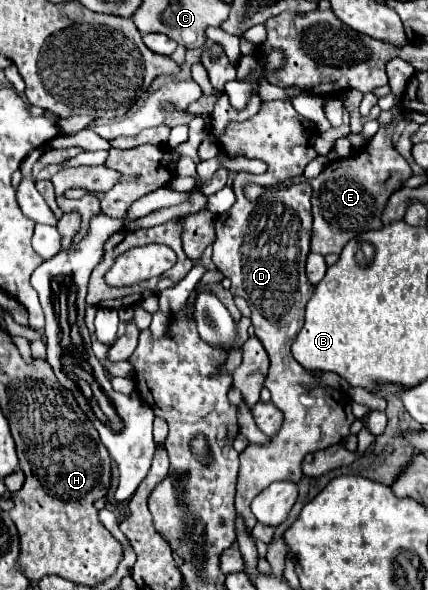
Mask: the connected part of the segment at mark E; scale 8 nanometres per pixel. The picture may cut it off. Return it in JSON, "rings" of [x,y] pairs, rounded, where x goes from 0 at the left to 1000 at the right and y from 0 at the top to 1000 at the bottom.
{"rings":[[[916,215],[897,219],[874,229],[869,242],[860,242],[850,253],[832,259],[832,266],[794,269],[766,276],[752,293],[729,303],[729,368],[734,368],[734,388],[729,388],[729,425],[748,432],[766,429],[794,429],[804,415],[827,405],[836,395],[888,388],[893,385],[893,358],[907,341],[907,331],[916,331],[925,320],[939,320],[944,307],[963,300],[963,286],[953,273],[921,253],[916,246]]]}

